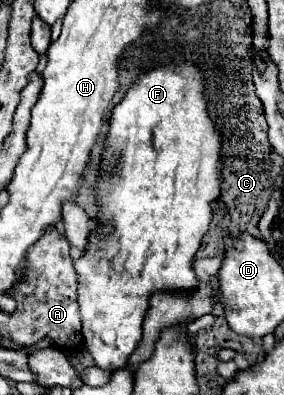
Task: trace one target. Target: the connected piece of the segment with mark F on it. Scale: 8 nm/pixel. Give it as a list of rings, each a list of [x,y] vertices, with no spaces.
[[[174,64],[154,68],[152,72],[142,74],[136,84],[126,92],[124,100],[112,110],[110,118],[110,132],[106,136],[106,146],[104,146],[104,156],[100,164],[100,182],[98,182],[98,200],[100,200],[100,212],[96,218],[96,224],[92,228],[90,242],[86,246],[86,252],[82,258],[74,264],[78,276],[82,278],[84,284],[78,284],[78,304],[80,304],[80,314],[82,314],[82,338],[86,348],[96,360],[96,366],[102,370],[118,370],[126,364],[128,356],[134,352],[140,336],[142,336],[142,320],[148,310],[148,298],[154,292],[160,290],[190,290],[196,288],[198,280],[192,270],[192,258],[196,250],[200,248],[200,240],[206,234],[210,220],[212,220],[212,208],[210,202],[218,198],[220,194],[220,134],[214,128],[212,120],[206,114],[206,98],[204,98],[204,84],[200,72],[190,66],[190,64],[180,64],[180,72],[174,72]]]

